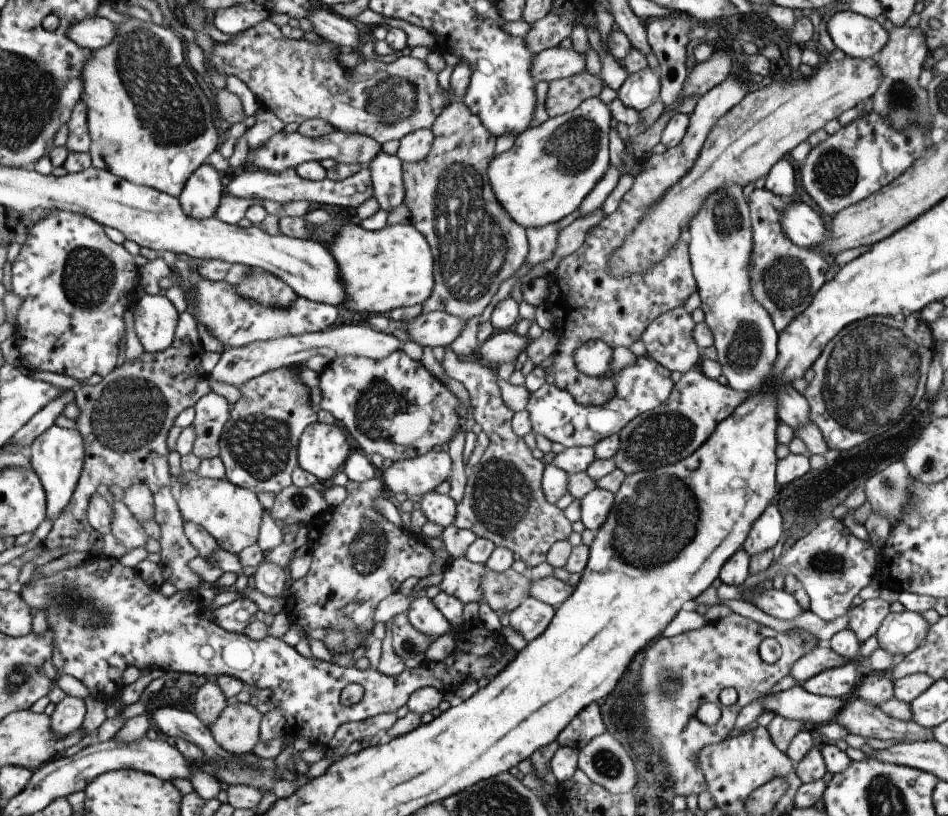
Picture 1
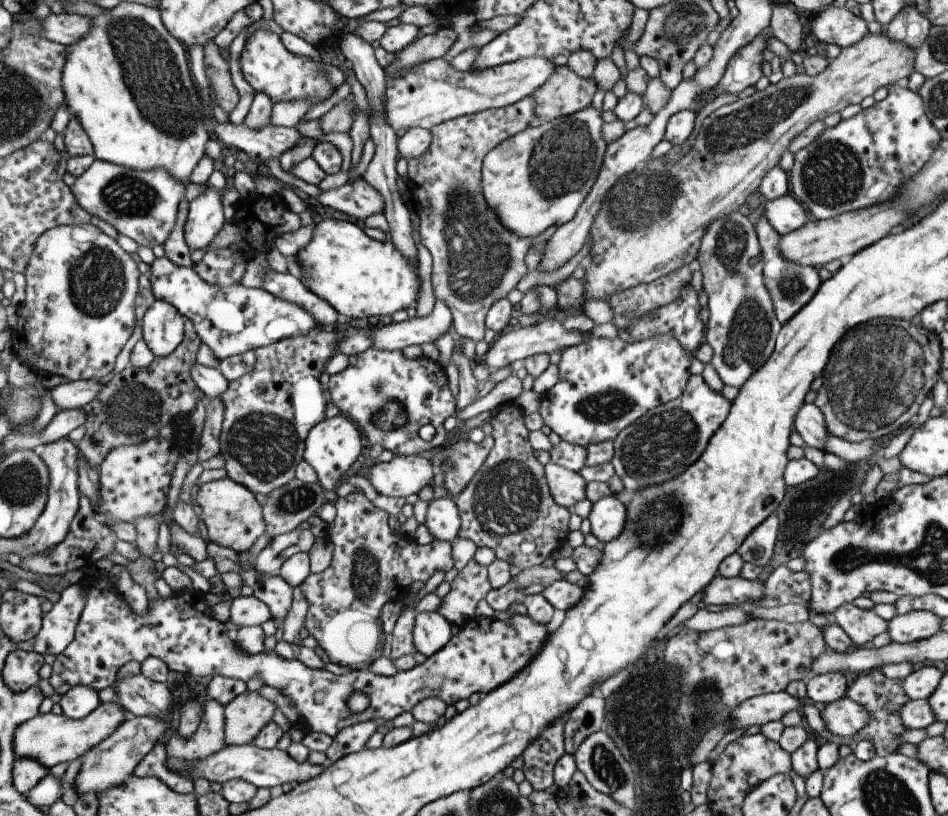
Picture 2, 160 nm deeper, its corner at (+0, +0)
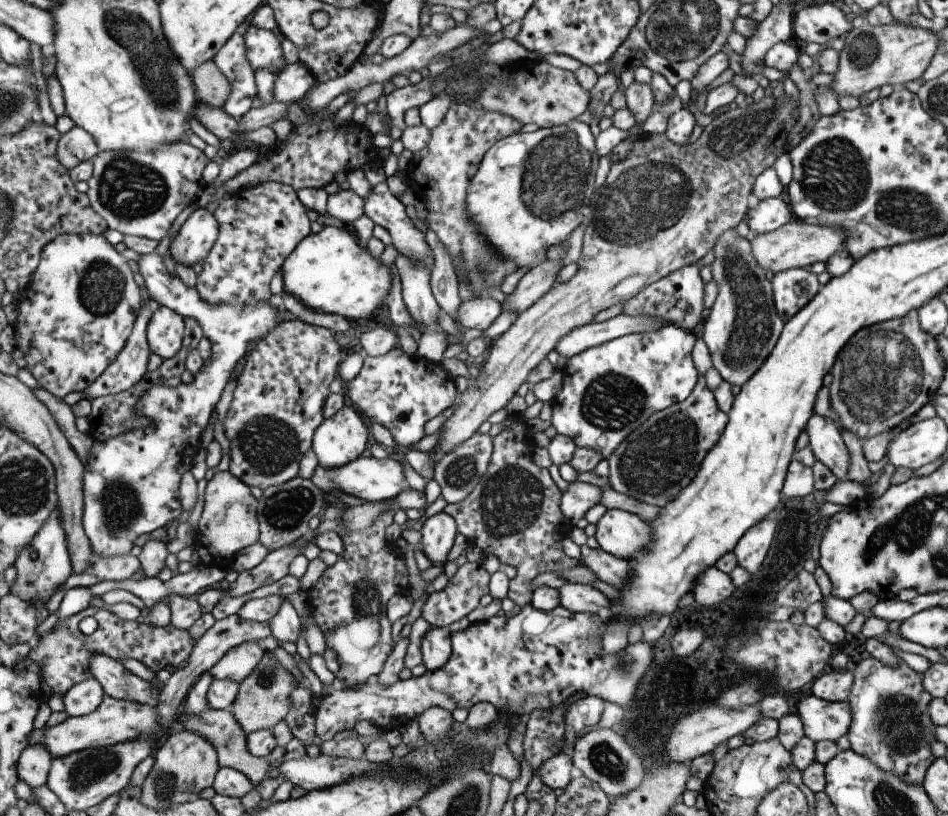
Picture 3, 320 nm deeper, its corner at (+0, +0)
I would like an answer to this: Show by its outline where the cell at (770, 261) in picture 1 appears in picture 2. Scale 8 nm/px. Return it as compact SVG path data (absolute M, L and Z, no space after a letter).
M764 216L759 217L754 231L763 256L763 284L769 293L775 316L782 325L811 300L811 297L815 294L817 287L822 281L817 275L817 268L793 264L780 255L778 251L779 235L772 229L772 226L766 221Z

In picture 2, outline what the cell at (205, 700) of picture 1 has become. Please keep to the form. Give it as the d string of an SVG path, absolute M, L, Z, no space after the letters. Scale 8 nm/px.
M206 699L204 709L195 732L185 740L176 740L174 736L164 744L166 758L197 763L209 755L219 752L224 746L224 714L218 702Z

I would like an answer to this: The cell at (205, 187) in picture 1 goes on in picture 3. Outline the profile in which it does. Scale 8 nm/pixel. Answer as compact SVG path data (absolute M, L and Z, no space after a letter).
M198 207L191 212L171 240L168 253L175 262L192 267L205 259L218 232L219 224L215 216L204 207Z

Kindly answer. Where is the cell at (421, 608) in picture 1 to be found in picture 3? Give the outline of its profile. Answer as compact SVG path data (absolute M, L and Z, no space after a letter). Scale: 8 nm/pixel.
M430 626L421 638L419 652L421 654L421 663L426 670L437 670L443 666L451 654L450 632L447 627Z

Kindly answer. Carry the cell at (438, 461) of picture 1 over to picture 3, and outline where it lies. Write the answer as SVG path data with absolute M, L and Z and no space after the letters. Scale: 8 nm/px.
M359 456L356 460L345 464L344 467L335 468L332 471L317 466L313 470L310 480L327 497L328 493L335 488L343 494L371 502L395 498L401 490L407 487L401 462L391 458L375 459L371 456Z

